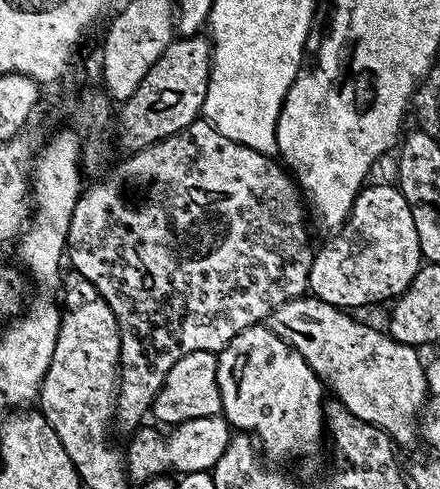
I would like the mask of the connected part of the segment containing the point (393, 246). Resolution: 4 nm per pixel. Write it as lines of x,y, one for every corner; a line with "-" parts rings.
393,184
372,185
359,192
346,220
335,232
339,233
313,254
310,263
309,292
343,311
397,298
412,283
424,261
408,199

